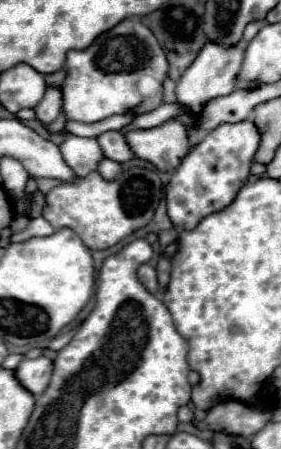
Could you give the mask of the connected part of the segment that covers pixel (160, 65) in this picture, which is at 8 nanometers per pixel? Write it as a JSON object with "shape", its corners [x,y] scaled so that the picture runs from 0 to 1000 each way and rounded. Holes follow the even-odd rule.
{"shape":[[[445,42],[352,78],[302,114],[246,114],[231,140],[238,167],[217,194],[224,247],[238,265],[338,274],[395,256],[523,252],[580,234],[580,180],[601,158],[587,114],[530,60]],[[566,171],[566,185],[559,185]]]}

